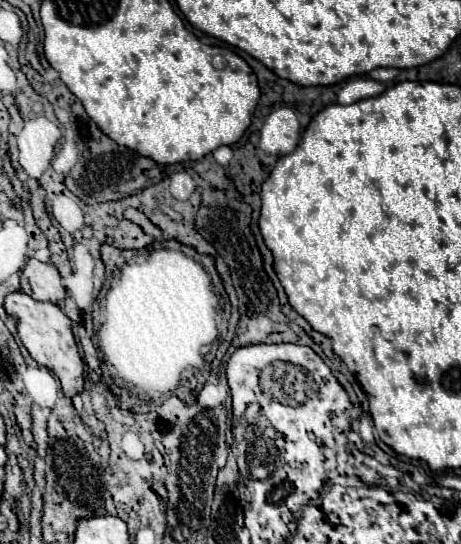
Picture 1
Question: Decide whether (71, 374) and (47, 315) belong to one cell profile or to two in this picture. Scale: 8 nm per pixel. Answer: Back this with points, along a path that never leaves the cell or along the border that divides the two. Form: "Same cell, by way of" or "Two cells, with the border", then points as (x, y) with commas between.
Same cell, by way of (69, 365)

